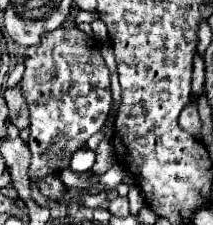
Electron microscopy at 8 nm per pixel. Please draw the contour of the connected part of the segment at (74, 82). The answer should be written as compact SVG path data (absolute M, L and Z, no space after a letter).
M58 28L40 38L38 46L30 46L24 52L24 76L20 80L22 94L30 112L30 138L28 148L32 152L30 178L44 178L48 174L56 174L58 170L70 164L72 154L92 136L96 134L110 112L112 96L110 96L110 70L100 54L100 44L94 36L84 34L78 28Z

